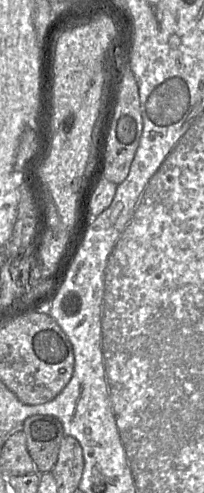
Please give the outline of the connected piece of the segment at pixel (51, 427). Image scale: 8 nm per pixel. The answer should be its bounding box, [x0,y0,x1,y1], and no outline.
[23,415,65,473]

